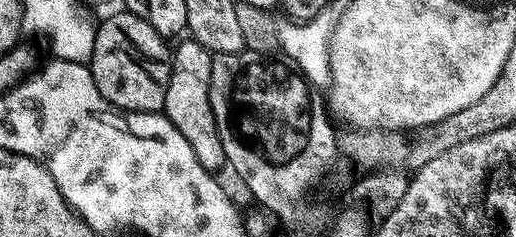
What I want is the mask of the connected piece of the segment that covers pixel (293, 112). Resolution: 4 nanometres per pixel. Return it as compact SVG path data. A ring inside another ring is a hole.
M265 51L232 53L232 75L222 95L228 143L249 147L264 165L282 169L303 148L309 133L308 80L292 57Z

